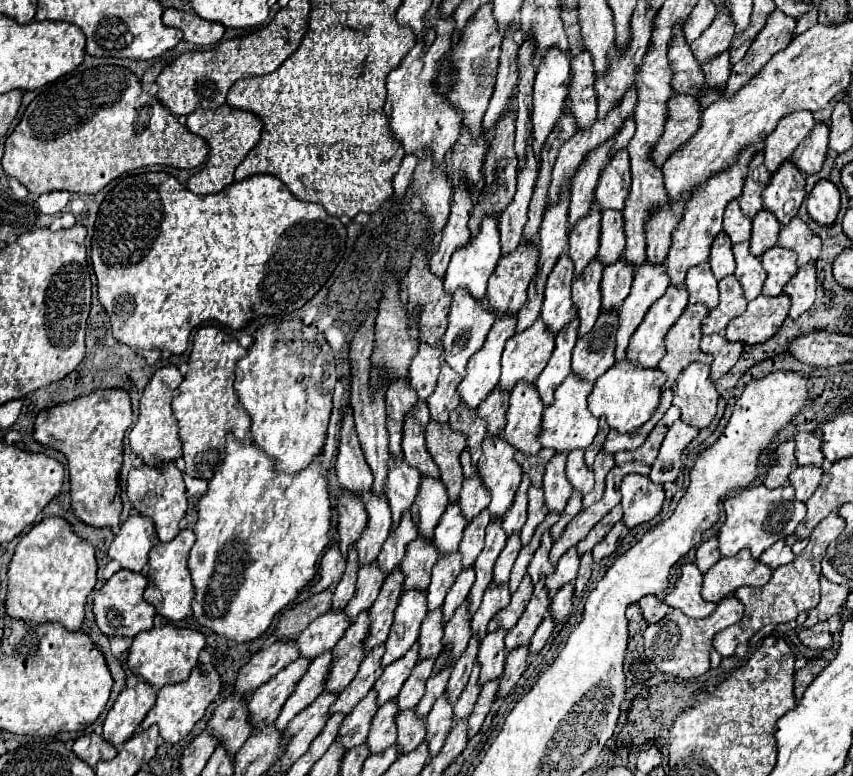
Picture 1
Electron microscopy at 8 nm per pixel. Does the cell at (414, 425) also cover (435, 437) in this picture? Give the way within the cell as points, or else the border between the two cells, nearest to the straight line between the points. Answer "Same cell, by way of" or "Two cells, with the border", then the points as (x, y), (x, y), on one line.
Two cells, with the border (431, 418), (428, 425), (426, 425), (425, 444), (440, 470), (440, 478)

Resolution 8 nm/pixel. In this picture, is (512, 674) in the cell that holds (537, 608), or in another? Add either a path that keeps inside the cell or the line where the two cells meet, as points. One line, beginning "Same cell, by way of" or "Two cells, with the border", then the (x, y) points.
Two cells, with the border (507, 652), (513, 651), (514, 649), (517, 649), (521, 646), (529, 646)

